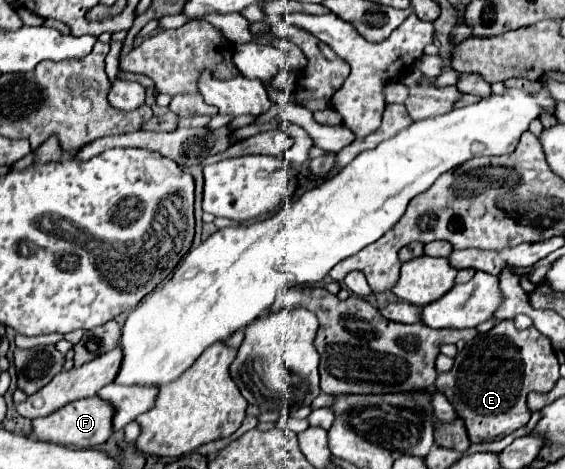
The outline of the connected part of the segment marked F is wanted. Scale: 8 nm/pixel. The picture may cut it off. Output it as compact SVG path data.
M90 396L90 398L80 398L76 402L70 402L68 406L62 406L60 410L42 416L42 418L34 418L32 426L34 426L34 436L46 442L56 442L62 446L74 446L74 448L92 448L98 446L102 442L106 442L112 434L112 414L116 410L112 410L110 402L100 400L98 396Z

